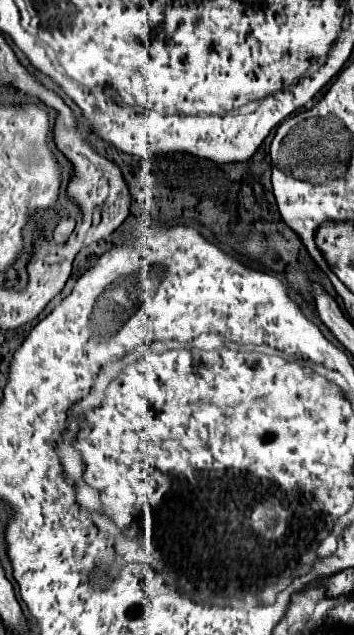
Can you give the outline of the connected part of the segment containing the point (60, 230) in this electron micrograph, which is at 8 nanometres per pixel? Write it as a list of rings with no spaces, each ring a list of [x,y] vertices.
[[[71,217],[59,219],[57,225],[55,225],[55,229],[53,229],[53,239],[65,243],[67,237],[73,233],[73,227],[75,227],[75,219],[71,219]]]

